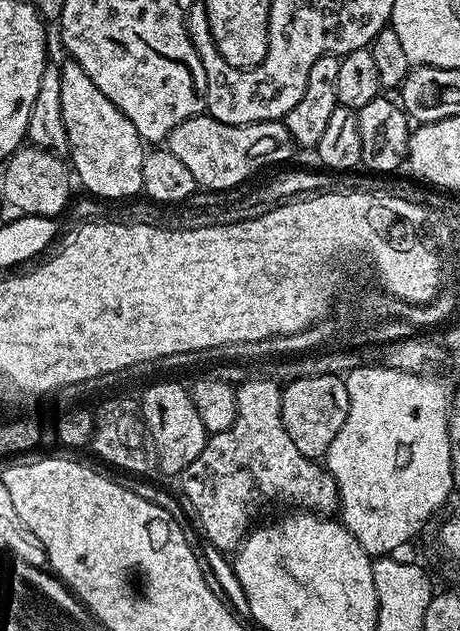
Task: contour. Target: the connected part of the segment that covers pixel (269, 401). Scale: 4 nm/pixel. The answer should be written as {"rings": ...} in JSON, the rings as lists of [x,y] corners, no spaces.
{"rings":[[[267,375],[254,377],[235,389],[237,415],[234,423],[225,431],[210,434],[205,443],[205,451],[201,451],[201,455],[197,455],[197,459],[193,459],[193,463],[189,463],[189,467],[185,467],[181,474],[182,496],[189,509],[195,512],[194,520],[208,543],[224,551],[239,548],[239,544],[253,528],[251,520],[266,505],[287,505],[292,501],[295,504],[292,506],[300,510],[331,515],[334,514],[335,505],[340,504],[339,488],[333,475],[318,460],[301,455],[293,439],[289,439],[289,431],[285,431],[285,423],[281,419],[283,391],[280,382]]]}

